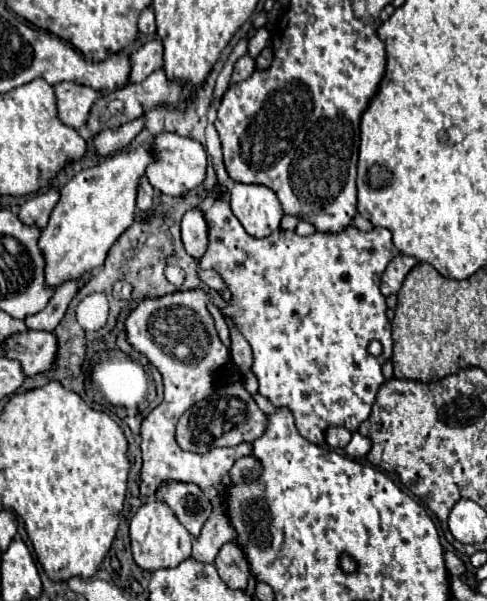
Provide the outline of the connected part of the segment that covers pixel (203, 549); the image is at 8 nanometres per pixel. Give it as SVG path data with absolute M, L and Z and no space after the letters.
M220 494L214 496L212 506L214 506L212 516L204 524L200 536L194 538L194 548L192 548L192 558L202 564L212 564L220 546L234 538L234 530L230 528L228 520L224 516L222 504L220 504Z

